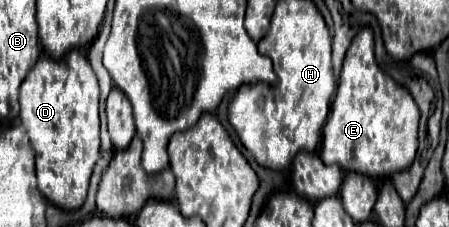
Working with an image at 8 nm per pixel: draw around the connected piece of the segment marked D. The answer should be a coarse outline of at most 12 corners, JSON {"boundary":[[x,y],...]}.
{"boundary":[[77,48],[43,56],[19,120],[43,196],[85,202],[99,158],[99,84]]}

